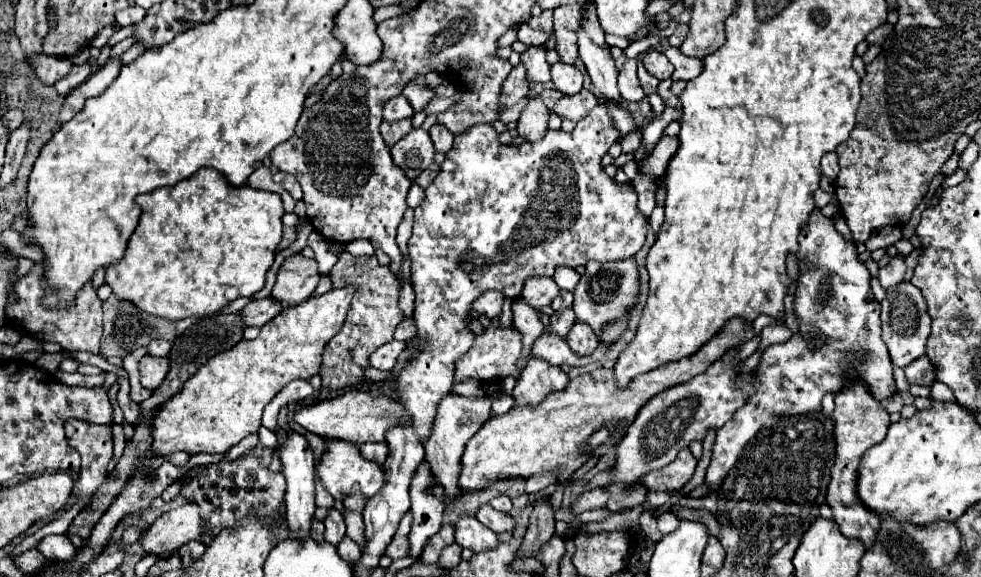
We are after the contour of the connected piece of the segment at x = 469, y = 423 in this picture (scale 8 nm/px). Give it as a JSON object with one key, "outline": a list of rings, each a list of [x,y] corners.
{"outline":[[[446,394],[438,408],[436,408],[436,416],[432,422],[432,430],[430,436],[424,440],[424,450],[426,450],[426,460],[432,468],[434,480],[444,488],[444,498],[448,498],[448,504],[458,502],[462,488],[458,486],[458,478],[462,472],[462,454],[464,454],[464,446],[466,442],[472,438],[472,434],[476,434],[476,430],[490,418],[490,408],[494,404],[496,398],[490,396],[482,396],[482,398],[466,398],[462,394]]]}

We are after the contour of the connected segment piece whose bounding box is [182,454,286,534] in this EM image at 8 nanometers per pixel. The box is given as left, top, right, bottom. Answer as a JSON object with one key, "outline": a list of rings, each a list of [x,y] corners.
{"outline":[[[244,454],[240,460],[232,462],[218,462],[212,464],[210,470],[200,472],[196,478],[184,476],[186,484],[182,488],[182,496],[188,500],[198,502],[202,510],[202,522],[206,522],[206,532],[218,534],[230,522],[238,522],[242,514],[250,510],[250,506],[258,506],[262,514],[274,514],[274,510],[284,508],[284,492],[286,492],[286,480],[280,472],[272,472],[264,466],[260,466],[258,458],[252,454]]]}

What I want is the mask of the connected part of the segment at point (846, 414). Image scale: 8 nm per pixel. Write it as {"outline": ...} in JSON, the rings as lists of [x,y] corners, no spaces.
{"outline":[[[850,386],[850,390],[842,390],[836,398],[836,410],[832,412],[832,422],[834,422],[834,440],[836,440],[836,462],[832,470],[832,478],[828,484],[826,492],[826,502],[832,508],[832,516],[838,522],[840,530],[848,538],[860,538],[866,546],[874,542],[874,534],[878,530],[878,518],[880,514],[870,510],[868,506],[862,504],[858,498],[858,468],[862,462],[864,452],[874,446],[876,442],[882,442],[886,438],[890,418],[888,412],[880,402],[874,402],[862,386]]]}

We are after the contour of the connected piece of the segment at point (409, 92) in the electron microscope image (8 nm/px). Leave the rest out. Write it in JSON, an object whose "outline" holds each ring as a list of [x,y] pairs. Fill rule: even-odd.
{"outline":[[[420,76],[420,78],[416,78],[416,80],[412,80],[412,82],[408,82],[408,84],[404,86],[404,96],[406,96],[408,102],[412,104],[412,108],[414,108],[416,112],[420,112],[420,110],[424,110],[424,106],[434,98],[434,90],[428,88],[428,86],[424,84],[424,78]]]}

